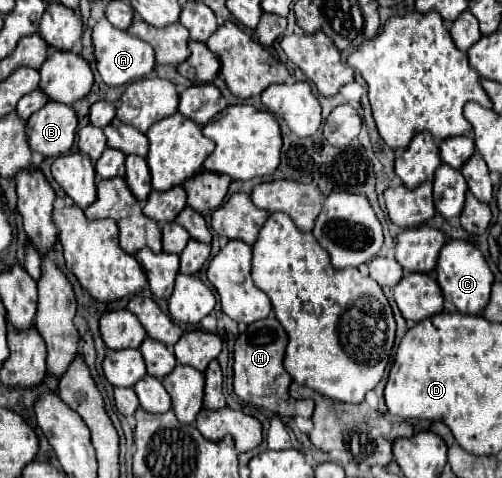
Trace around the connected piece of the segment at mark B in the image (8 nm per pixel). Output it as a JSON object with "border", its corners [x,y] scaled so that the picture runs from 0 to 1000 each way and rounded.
{"border":[[[92,215],[52,257],[56,303],[88,328],[116,328],[139,316],[155,266],[155,241],[127,215]]]}

